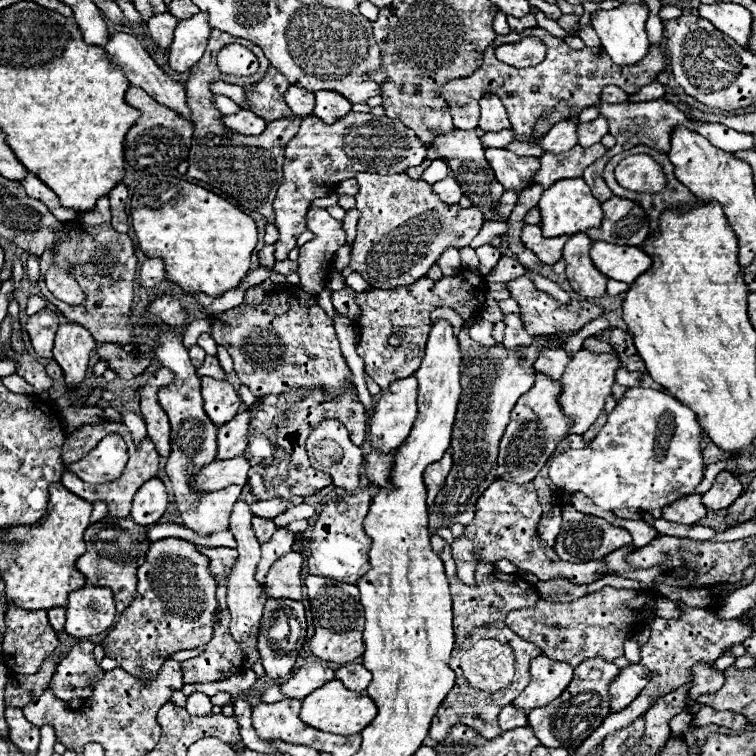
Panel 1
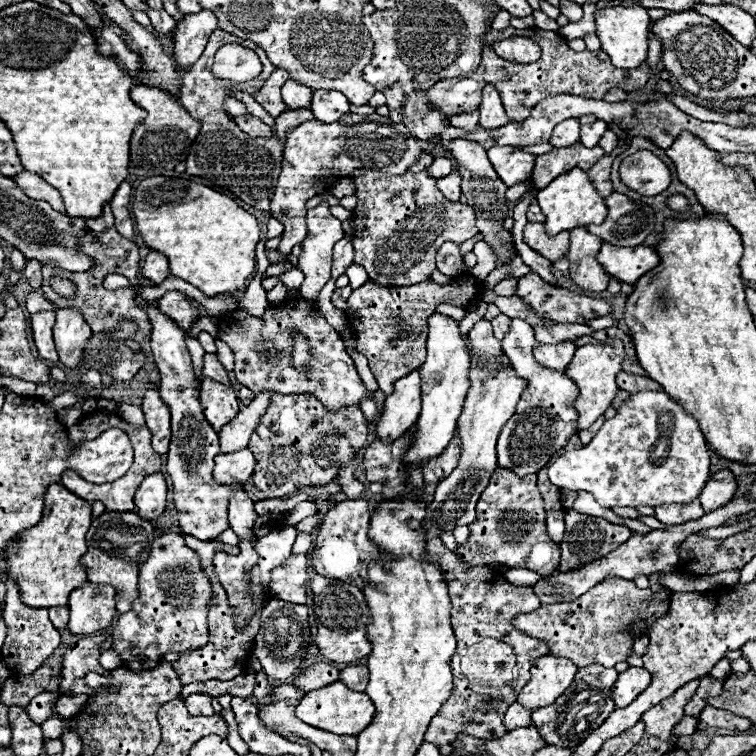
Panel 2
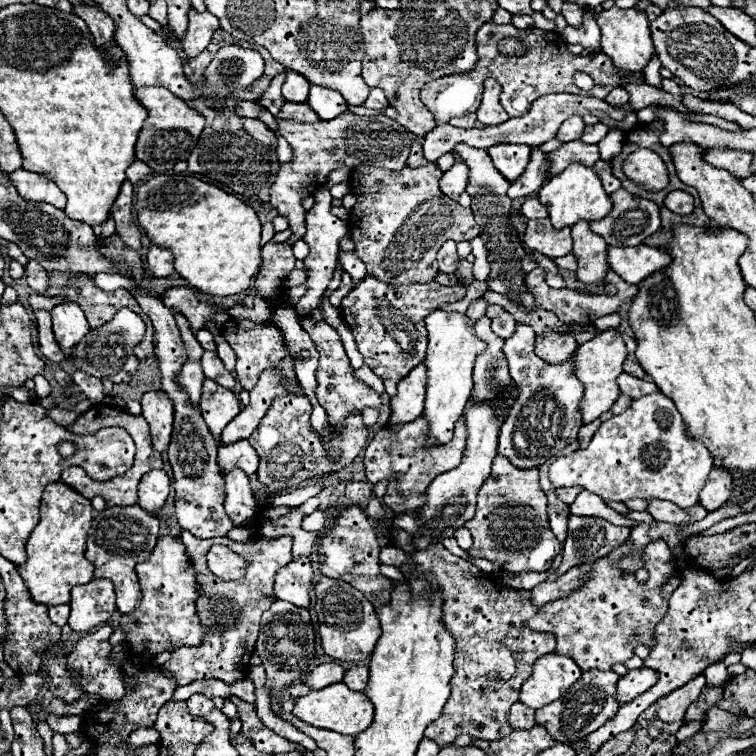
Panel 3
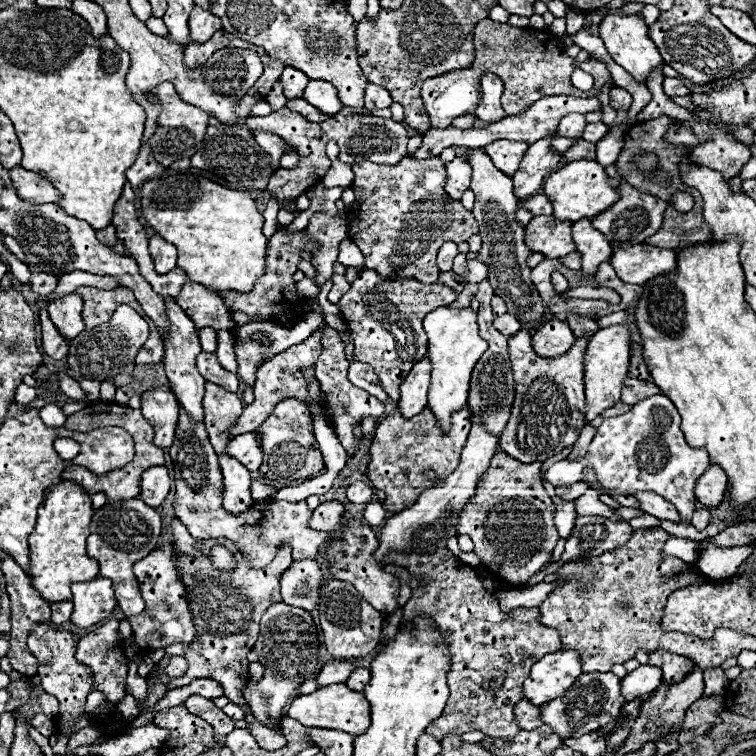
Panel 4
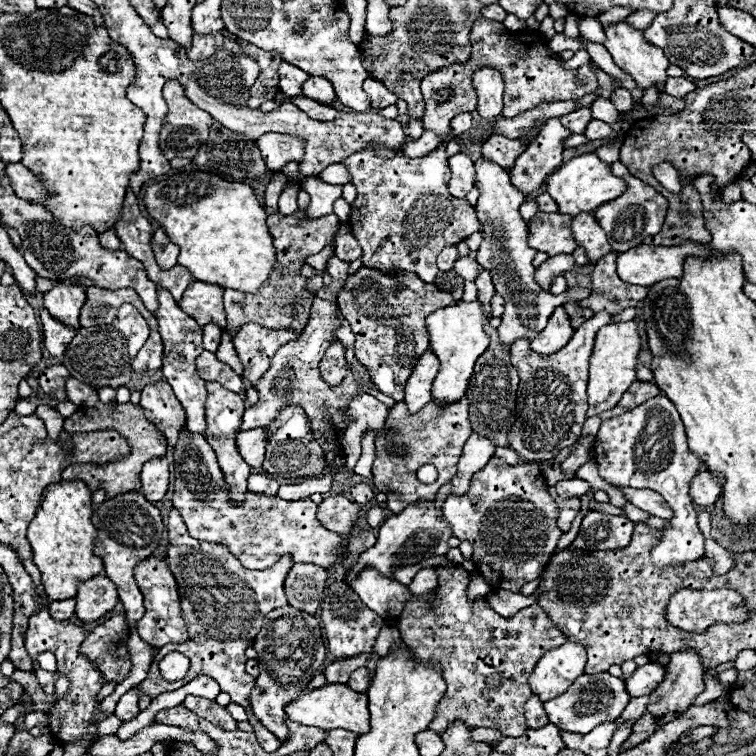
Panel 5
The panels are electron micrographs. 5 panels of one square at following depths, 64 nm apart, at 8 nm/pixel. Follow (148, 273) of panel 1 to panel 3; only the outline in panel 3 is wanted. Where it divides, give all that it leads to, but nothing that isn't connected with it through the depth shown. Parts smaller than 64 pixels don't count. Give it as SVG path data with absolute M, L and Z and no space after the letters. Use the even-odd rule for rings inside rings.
M150 246L148 250L148 256L146 256L146 270L154 276L154 278L166 278L174 272L172 268L172 254L164 248L156 248L156 246Z

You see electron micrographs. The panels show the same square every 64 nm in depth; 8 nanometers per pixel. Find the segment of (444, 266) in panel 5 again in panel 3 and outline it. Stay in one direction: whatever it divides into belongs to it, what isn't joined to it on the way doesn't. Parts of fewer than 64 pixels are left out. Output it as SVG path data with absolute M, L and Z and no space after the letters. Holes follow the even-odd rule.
M446 240L442 244L442 248L438 250L436 260L438 260L438 266L440 266L442 272L454 274L458 270L458 264L460 264L460 258L456 254L456 242L454 240Z

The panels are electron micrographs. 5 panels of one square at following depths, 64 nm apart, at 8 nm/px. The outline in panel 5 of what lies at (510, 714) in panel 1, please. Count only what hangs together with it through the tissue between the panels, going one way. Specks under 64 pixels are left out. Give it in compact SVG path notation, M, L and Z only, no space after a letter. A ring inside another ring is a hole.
M532 696L526 704L524 704L524 718L526 718L526 726L528 728L542 728L544 724L548 724L548 716L542 708L542 702Z

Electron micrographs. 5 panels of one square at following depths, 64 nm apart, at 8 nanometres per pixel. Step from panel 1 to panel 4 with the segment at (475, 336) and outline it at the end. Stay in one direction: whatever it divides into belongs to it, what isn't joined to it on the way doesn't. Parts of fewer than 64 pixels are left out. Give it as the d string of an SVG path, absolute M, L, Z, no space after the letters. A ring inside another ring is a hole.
M488 280L480 282L480 290L476 294L476 300L480 302L480 310L478 310L478 326L480 326L480 336L484 340L488 340L490 348L482 354L482 358L476 362L474 372L472 372L472 380L470 380L470 396L468 396L468 406L474 414L480 414L480 418L484 420L486 428L500 436L508 418L510 418L510 410L512 410L512 402L514 402L514 378L512 378L512 366L508 364L508 350L506 350L506 336L502 336L498 330L492 328L492 312L490 312L490 300L494 298L494 292L488 284Z

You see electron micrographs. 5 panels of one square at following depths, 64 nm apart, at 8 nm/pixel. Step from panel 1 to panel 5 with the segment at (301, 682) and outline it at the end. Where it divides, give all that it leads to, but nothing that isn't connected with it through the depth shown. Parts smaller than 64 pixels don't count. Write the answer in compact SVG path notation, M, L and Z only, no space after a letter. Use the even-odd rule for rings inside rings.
M372 654L368 656L356 656L356 658L348 658L348 660L338 660L326 666L324 676L326 676L326 684L346 684L350 674L358 668L362 668L368 660L372 658Z

